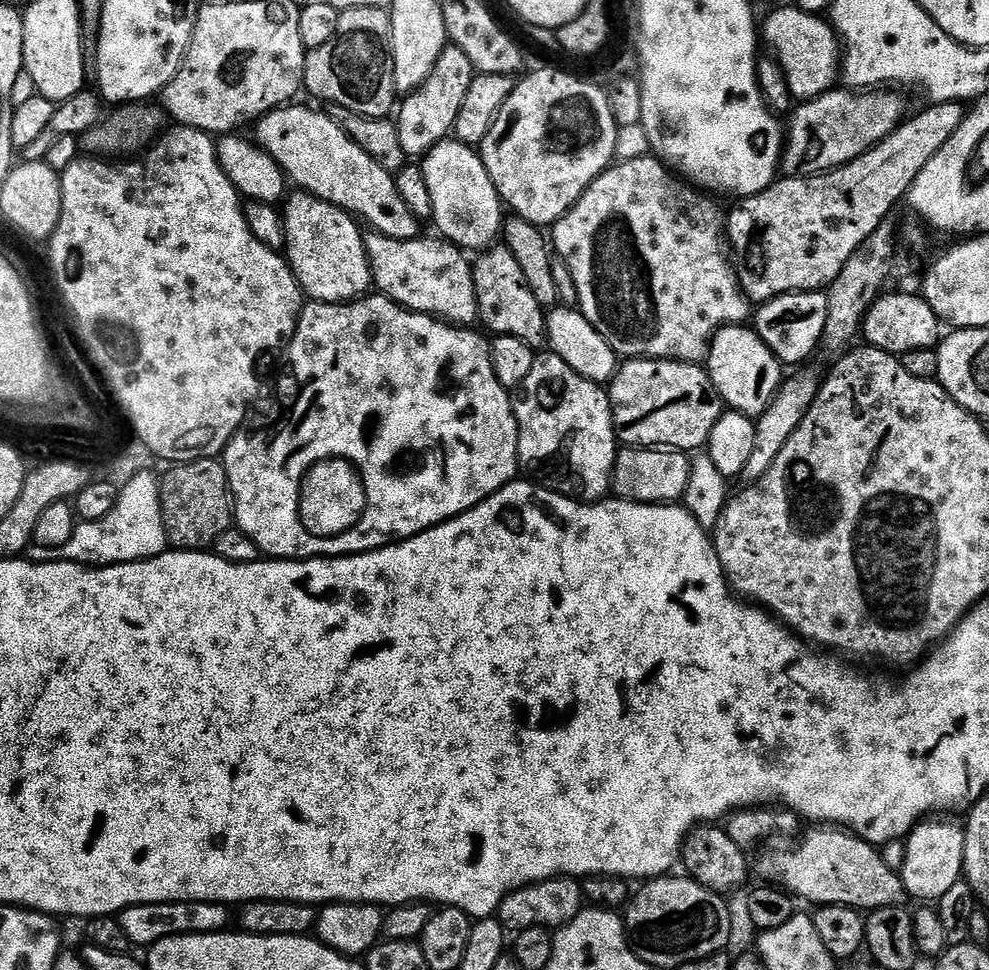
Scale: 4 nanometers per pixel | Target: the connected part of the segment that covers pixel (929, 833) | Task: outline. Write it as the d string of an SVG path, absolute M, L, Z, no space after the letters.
M928 820L916 826L906 840L905 865L901 871L901 880L909 897L918 898L920 902L938 902L946 891L961 881L964 866L965 838L963 829L952 824Z

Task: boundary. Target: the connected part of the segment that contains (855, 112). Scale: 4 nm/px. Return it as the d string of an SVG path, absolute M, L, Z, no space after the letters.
M833 90L824 93L816 100L810 100L799 105L800 109L792 116L792 129L789 127L786 132L786 143L782 153L782 172L785 177L794 176L819 176L826 172L831 172L834 168L842 168L849 164L851 160L856 160L862 154L866 154L871 148L876 147L880 141L884 140L890 133L896 131L905 119L904 100L896 92L872 92L876 90L847 90L848 92L840 92L841 90Z

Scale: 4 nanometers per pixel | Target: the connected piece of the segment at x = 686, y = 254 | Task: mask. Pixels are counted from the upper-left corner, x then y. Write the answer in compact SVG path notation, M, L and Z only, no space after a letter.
M649 154L642 158L634 158L633 160L625 160L623 162L613 163L611 168L607 168L592 185L582 194L582 198L578 198L576 205L572 207L563 218L557 220L550 232L550 240L554 245L555 255L560 256L566 262L566 266L570 266L570 274L574 274L574 286L578 286L578 298L580 299L578 311L583 314L586 319L591 322L597 330L606 338L606 342L610 342L610 346L621 357L624 358L667 358L670 360L683 360L685 362L700 362L708 355L708 346L710 339L715 335L716 329L721 326L740 326L745 323L744 320L748 316L748 307L750 301L738 287L738 281L734 275L734 269L730 263L729 257L726 255L725 245L722 243L722 212L716 209L716 204L711 195L701 194L693 185L685 182L679 175L673 174L655 155Z

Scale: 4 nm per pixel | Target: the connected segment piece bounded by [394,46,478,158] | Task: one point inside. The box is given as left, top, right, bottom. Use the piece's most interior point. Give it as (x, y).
(428, 115)

